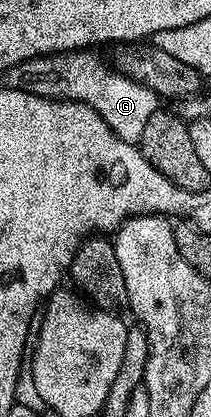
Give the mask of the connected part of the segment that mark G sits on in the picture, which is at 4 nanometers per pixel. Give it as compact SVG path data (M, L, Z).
M71 52L71 83L65 86L65 93L68 99L84 102L96 110L118 138L132 144L138 143L153 109L153 91L148 86L135 82L122 69L115 67L114 70L109 63L102 62L95 52Z

